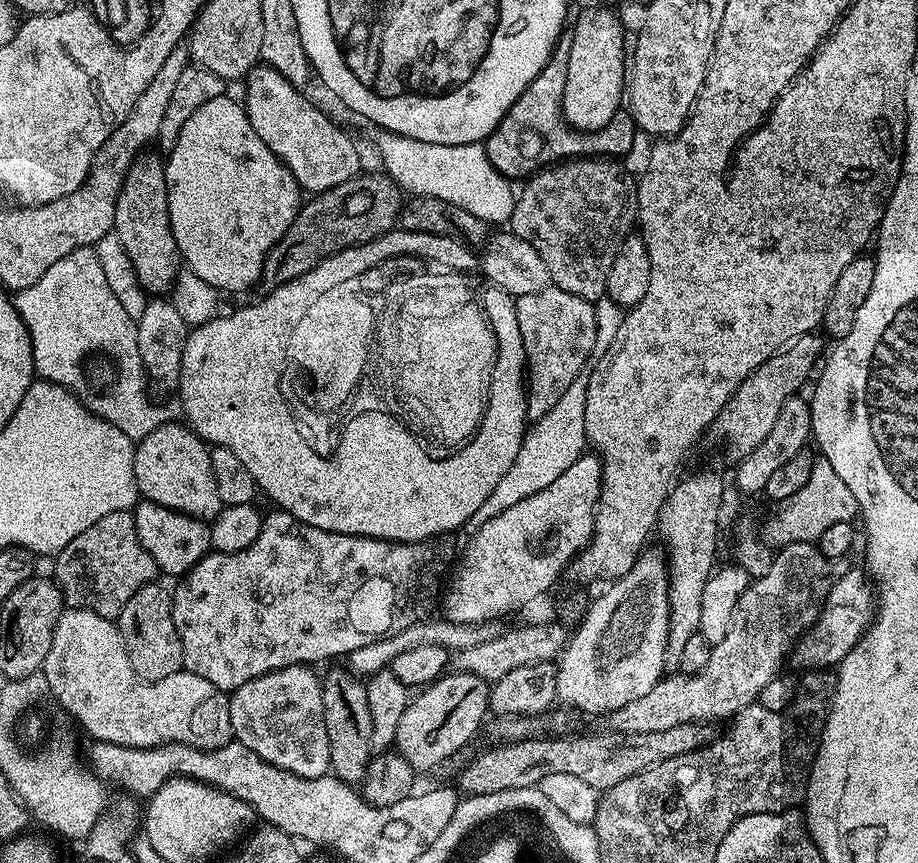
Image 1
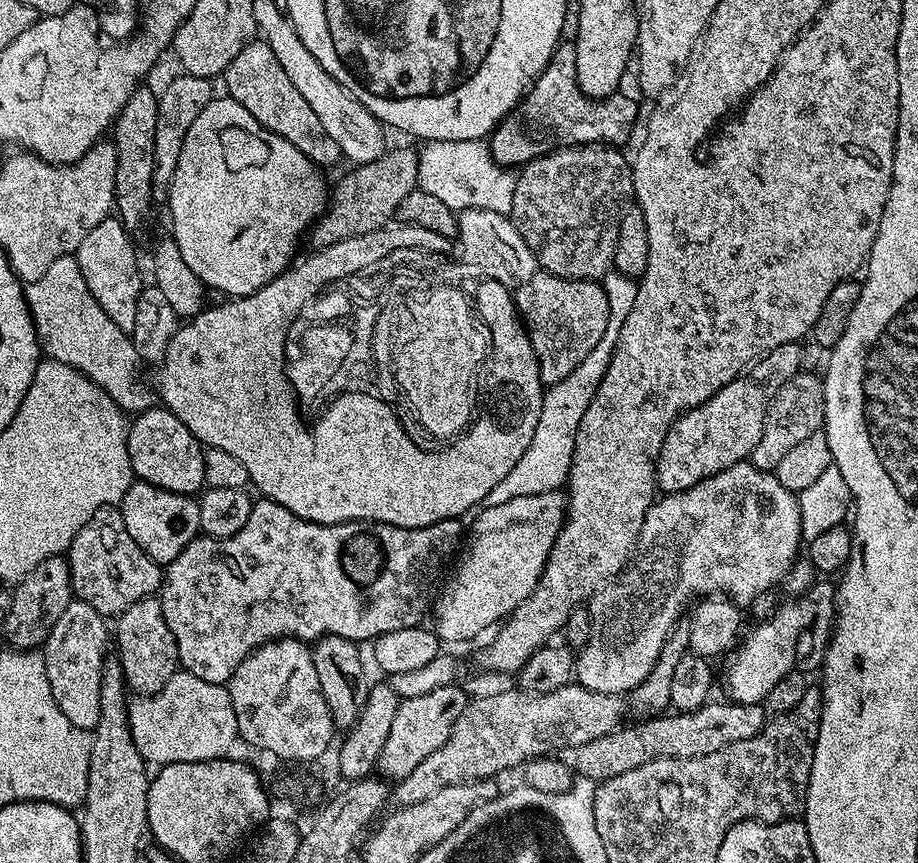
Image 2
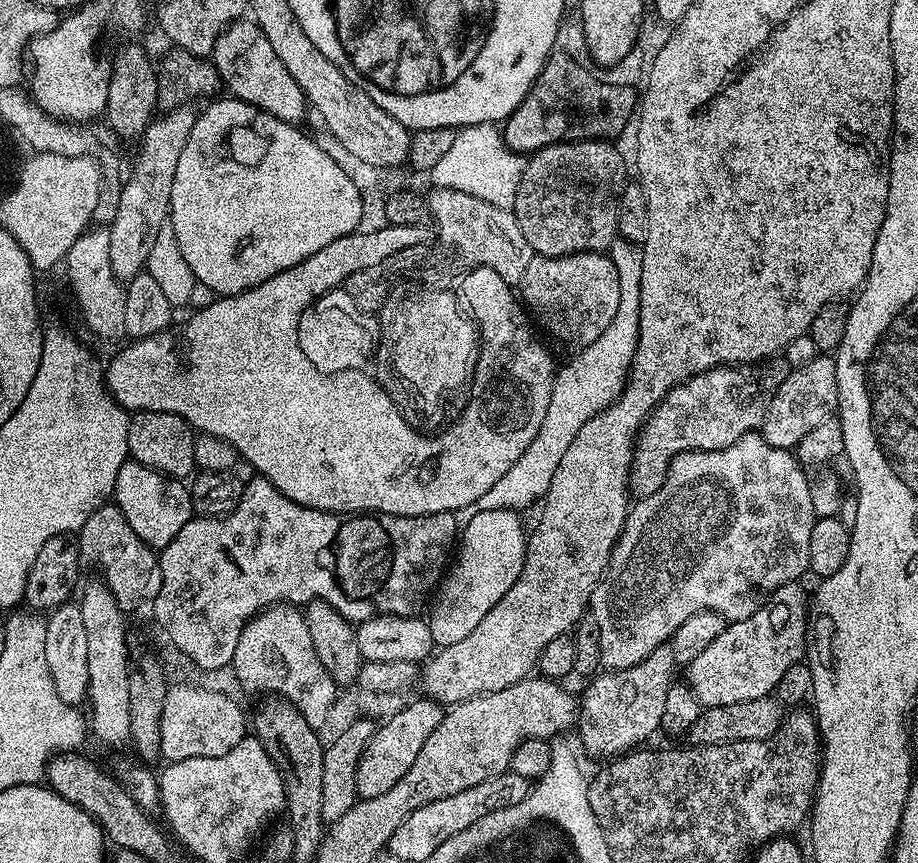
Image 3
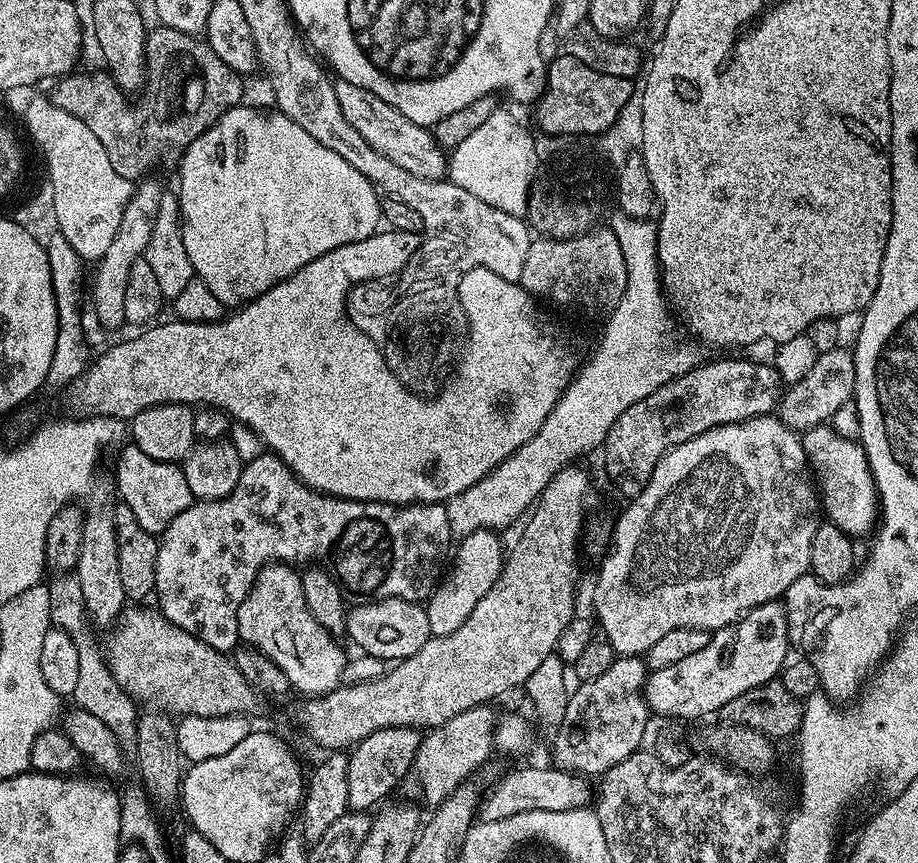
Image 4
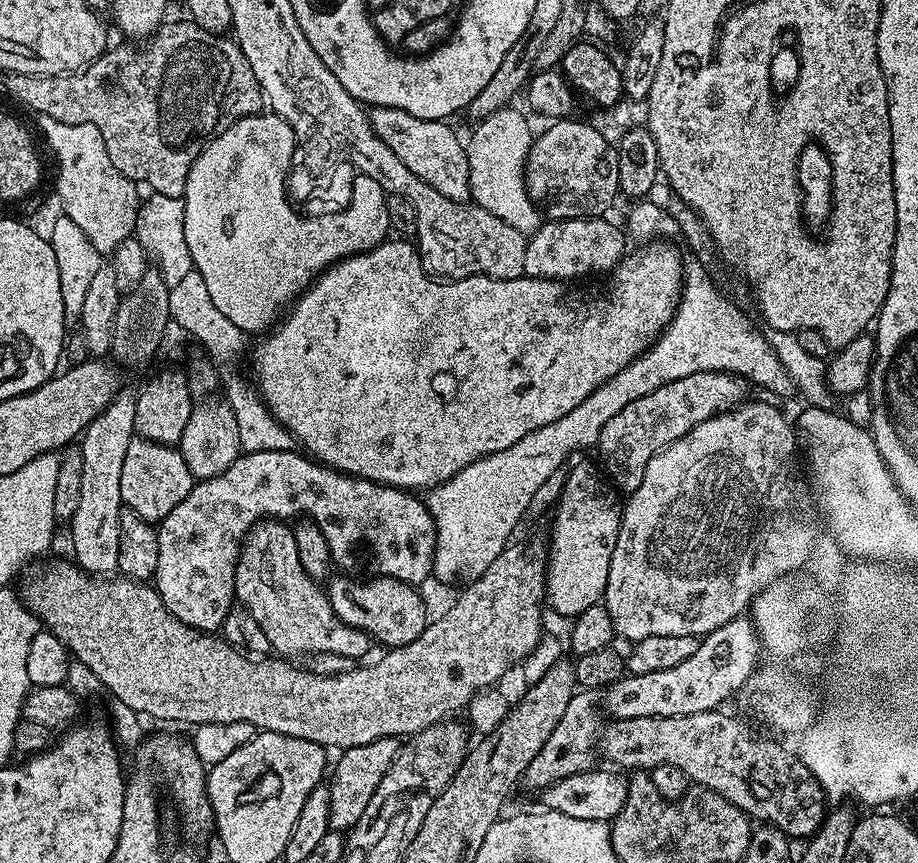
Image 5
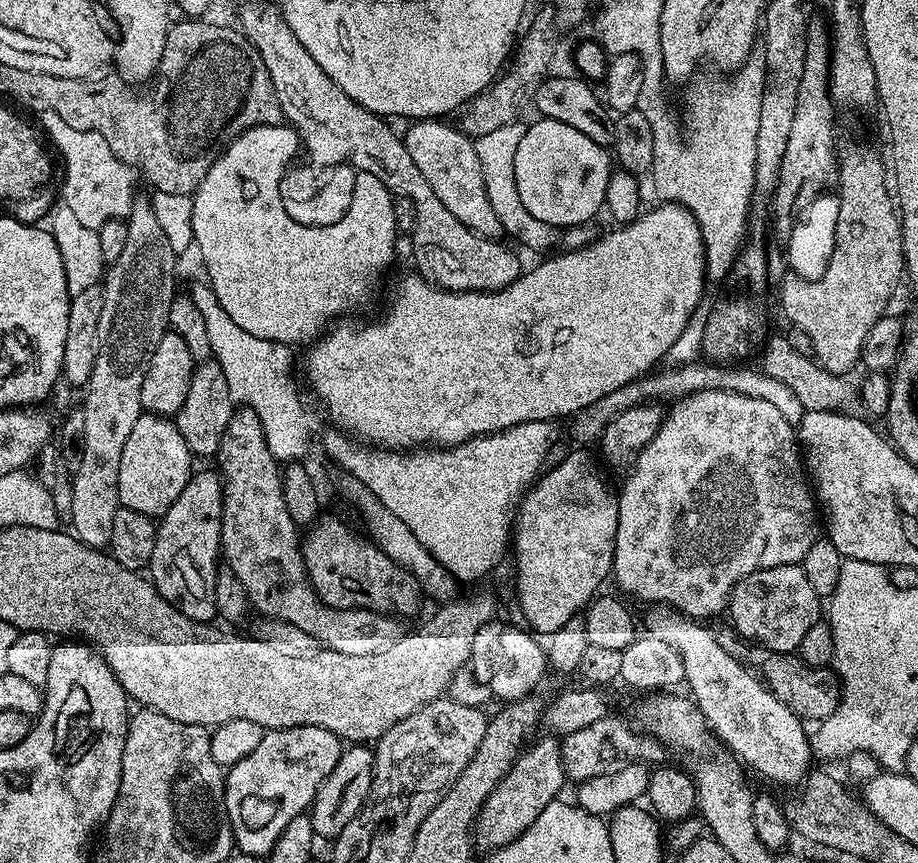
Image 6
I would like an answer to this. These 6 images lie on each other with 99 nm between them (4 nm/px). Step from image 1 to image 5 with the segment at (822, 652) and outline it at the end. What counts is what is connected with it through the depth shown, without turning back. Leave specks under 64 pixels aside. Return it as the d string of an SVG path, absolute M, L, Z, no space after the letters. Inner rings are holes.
M737 618L718 626L697 643L694 654L670 670L654 670L654 674L626 674L618 682L609 684L608 712L612 720L630 718L670 718L710 712L721 707L732 692L743 689L750 674L761 663L762 637L748 618Z

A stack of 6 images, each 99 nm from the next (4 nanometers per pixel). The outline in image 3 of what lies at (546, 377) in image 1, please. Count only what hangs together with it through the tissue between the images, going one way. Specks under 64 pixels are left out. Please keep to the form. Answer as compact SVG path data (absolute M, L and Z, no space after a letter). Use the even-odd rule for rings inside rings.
M603 251L562 257L533 255L526 274L522 274L518 292L527 311L538 324L540 319L541 326L554 339L581 349L605 332L618 311L618 270L611 255Z

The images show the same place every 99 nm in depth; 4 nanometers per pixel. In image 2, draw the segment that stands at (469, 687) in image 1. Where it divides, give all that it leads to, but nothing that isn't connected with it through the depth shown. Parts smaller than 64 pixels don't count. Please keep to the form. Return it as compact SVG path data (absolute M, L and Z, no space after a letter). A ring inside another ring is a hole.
M459 683L439 686L428 694L401 699L398 714L394 714L394 723L390 725L390 734L386 738L386 746L382 746L382 754L378 754L375 771L389 782L399 782L415 770L446 738L450 738L450 730L454 730L454 722L458 722L458 714L467 706L470 696L459 688Z

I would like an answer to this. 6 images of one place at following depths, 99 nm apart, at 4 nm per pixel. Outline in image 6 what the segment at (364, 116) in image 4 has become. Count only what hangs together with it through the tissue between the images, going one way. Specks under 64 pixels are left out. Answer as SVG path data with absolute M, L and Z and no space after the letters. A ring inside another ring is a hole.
M443 119L418 120L409 123L408 133L402 139L406 151L418 166L422 178L430 182L430 190L438 194L442 206L462 222L462 226L472 229L479 236L496 238L502 229L498 222L498 214L494 214L494 206L490 206L490 198L486 198L486 182L482 182L482 165L478 162L478 150L473 137L452 124L444 124Z

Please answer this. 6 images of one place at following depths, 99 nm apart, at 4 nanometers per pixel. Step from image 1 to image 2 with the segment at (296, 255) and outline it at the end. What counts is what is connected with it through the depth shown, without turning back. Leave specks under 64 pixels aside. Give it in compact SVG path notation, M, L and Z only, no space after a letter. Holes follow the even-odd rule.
M415 147L396 148L393 152L392 149L385 151L374 162L349 167L349 172L337 182L336 188L334 184L324 211L310 229L311 247L334 246L334 242L342 242L342 238L370 234L370 230L385 227L395 217L398 206L402 206L402 198L418 187L419 161Z

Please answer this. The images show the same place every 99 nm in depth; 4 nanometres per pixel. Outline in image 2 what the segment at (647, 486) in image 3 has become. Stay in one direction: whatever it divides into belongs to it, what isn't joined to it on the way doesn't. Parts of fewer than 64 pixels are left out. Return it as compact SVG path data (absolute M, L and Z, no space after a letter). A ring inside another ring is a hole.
M799 343L783 344L770 350L741 376L734 378L734 382L722 386L718 394L702 402L702 406L682 413L670 426L656 459L657 489L664 494L690 490L690 486L747 461L754 446L758 446L758 438L762 438L766 410L774 394L801 371L800 350Z

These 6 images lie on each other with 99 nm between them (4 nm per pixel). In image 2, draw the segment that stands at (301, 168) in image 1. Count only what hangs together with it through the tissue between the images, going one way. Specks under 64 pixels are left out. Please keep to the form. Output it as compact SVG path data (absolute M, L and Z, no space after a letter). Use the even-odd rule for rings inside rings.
M253 38L245 48L234 57L230 66L224 71L222 83L228 87L227 95L246 106L266 130L286 138L290 146L298 146L306 158L310 158L317 166L324 164L341 163L340 147L326 129L322 127L322 121L314 115L314 109L306 103L306 98L298 94L297 88L290 83L288 77L282 70L278 58L274 58L274 50L263 38Z

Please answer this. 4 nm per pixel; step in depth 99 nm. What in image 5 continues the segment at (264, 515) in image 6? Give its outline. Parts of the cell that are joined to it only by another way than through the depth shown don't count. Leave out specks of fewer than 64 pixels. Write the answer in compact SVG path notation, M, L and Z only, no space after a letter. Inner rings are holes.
M268 518L249 527L236 563L235 599L262 626L277 657L323 654L360 658L368 652L368 633L342 622L328 601L327 591L302 570L296 534L287 523Z

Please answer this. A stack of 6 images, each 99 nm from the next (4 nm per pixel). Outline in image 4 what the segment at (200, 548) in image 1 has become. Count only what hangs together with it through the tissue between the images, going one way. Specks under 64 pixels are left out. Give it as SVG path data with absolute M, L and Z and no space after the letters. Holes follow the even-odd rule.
M127 446L120 452L116 460L116 476L114 488L119 499L134 513L134 518L142 525L142 530L159 534L194 503L190 494L190 486L186 486L184 469L180 464L158 462L158 458L149 458L135 446Z

